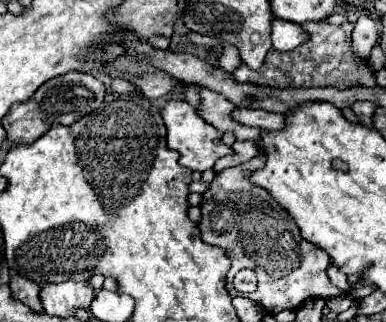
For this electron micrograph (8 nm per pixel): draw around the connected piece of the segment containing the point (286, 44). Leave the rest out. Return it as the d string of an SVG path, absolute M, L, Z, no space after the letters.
M273 19L271 41L274 49L280 52L292 51L308 40L308 33L301 25L282 19Z

